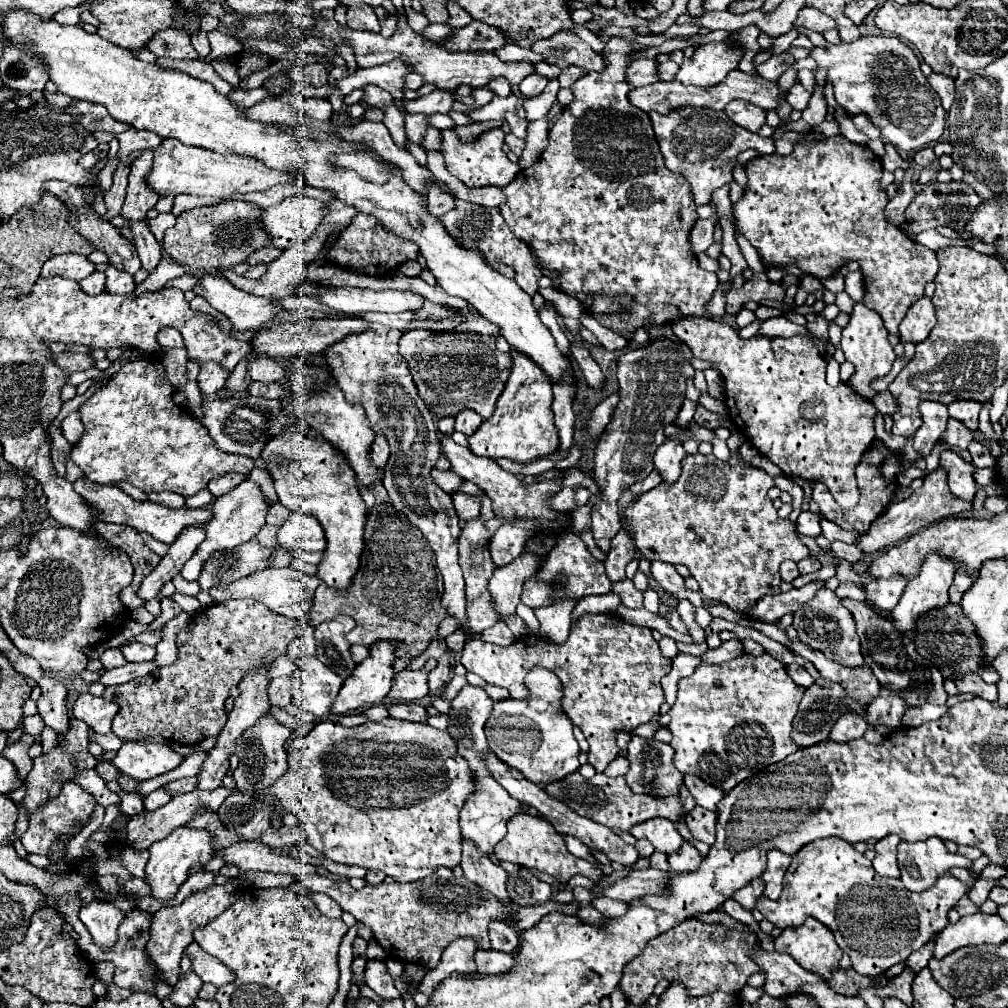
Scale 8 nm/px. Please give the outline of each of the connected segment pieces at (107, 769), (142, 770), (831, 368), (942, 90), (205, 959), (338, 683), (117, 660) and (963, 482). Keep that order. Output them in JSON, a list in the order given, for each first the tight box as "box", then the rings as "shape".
[{"box":[96,762,120,782],"shape":[[[98,762],[98,766],[96,766],[96,772],[100,774],[100,778],[104,780],[104,782],[110,782],[110,780],[118,780],[118,776],[120,776],[120,772],[110,764],[110,762]]]},{"box":[112,740,184,780],"shape":[[[126,740],[116,752],[112,764],[134,780],[148,780],[158,774],[174,770],[184,758],[174,752],[168,744]]]},{"box":[826,358,842,386],"shape":[[[832,358],[832,360],[828,362],[828,372],[826,372],[826,382],[828,382],[830,386],[840,386],[840,384],[842,384],[842,380],[840,380],[840,376],[838,376],[838,368],[840,368],[840,364]]]},{"box":[928,74,954,110],"shape":[[[932,74],[932,76],[928,76],[928,82],[936,90],[936,94],[940,96],[944,110],[950,110],[950,106],[954,102],[954,80],[948,78],[948,76]]]},{"box":[186,942,236,986],"shape":[[[192,942],[186,948],[186,954],[192,960],[192,970],[204,980],[210,982],[214,986],[222,986],[222,984],[230,984],[236,976],[230,968],[226,968],[226,964],[222,964],[218,958],[210,956],[204,948],[200,948],[196,942]]]},{"box":[292,658,342,720],"shape":[[[296,658],[294,660],[294,686],[292,698],[304,710],[316,716],[316,720],[330,720],[330,708],[342,688],[342,678],[326,668],[318,658]]]},{"box":[100,648,126,670],"shape":[[[118,648],[104,650],[102,656],[100,656],[100,662],[102,662],[102,666],[104,666],[106,670],[110,670],[110,668],[118,668],[118,666],[126,664],[126,660],[124,660],[124,656],[122,656],[122,652],[120,652]]]},{"box":[940,450,976,502],"shape":[[[946,450],[940,456],[940,466],[946,468],[946,472],[948,472],[950,490],[958,498],[962,498],[966,502],[972,502],[974,500],[974,492],[976,492],[976,480],[974,480],[976,466],[974,466],[974,462],[966,462],[956,452]]]}]

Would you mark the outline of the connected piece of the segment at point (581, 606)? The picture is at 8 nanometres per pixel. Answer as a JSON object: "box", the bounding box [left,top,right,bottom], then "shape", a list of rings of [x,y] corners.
{"box":[572,594,620,620],"shape":[[[614,594],[584,596],[584,598],[580,598],[576,602],[576,606],[572,610],[572,620],[582,618],[584,614],[608,614],[608,612],[614,612],[618,604],[620,604],[620,600]]]}

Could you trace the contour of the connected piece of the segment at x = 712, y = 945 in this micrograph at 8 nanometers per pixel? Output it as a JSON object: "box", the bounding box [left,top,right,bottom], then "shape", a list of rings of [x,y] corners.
{"box":[620,918,760,1004],"shape":[[[696,918],[684,920],[678,926],[648,940],[642,954],[626,964],[620,982],[622,992],[630,1004],[644,1004],[662,976],[668,982],[682,980],[692,996],[702,996],[716,990],[738,994],[748,976],[760,970],[748,956],[750,944],[758,944],[754,934],[728,930],[720,924],[704,924]]]}

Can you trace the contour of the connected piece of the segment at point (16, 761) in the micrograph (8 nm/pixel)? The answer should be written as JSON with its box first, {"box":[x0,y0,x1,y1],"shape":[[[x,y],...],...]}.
{"box":[4,734,34,778],"shape":[[[22,734],[22,738],[16,744],[4,748],[4,756],[16,766],[18,778],[26,778],[28,772],[32,770],[32,760],[28,756],[28,748],[32,742],[34,742],[34,738],[30,734]]]}

